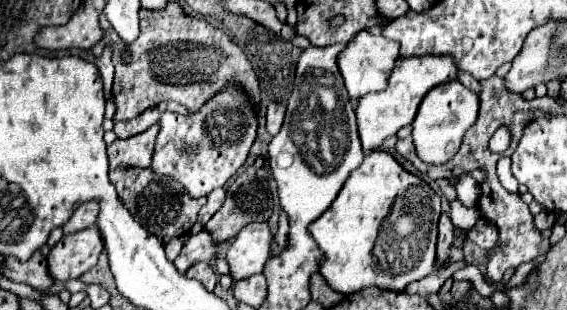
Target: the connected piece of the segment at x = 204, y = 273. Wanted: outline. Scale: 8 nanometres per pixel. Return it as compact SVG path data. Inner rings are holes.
M205 262L193 264L185 274L187 274L189 278L199 280L199 282L209 290L209 292L213 292L213 288L215 288L215 284L217 284L217 276L215 276L211 264L205 264Z

